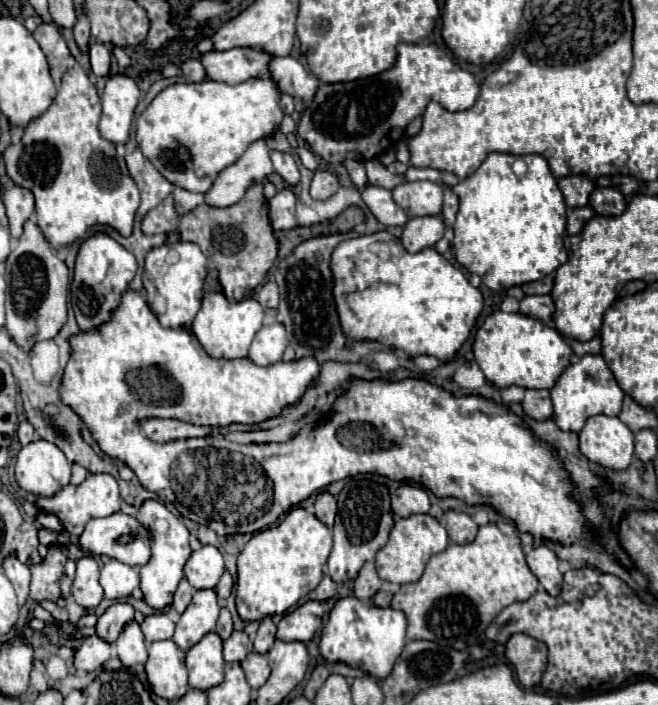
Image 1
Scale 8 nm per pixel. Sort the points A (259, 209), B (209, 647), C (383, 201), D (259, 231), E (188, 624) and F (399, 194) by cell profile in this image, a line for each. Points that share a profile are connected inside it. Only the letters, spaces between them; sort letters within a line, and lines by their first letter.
A D
B
C
E
F

